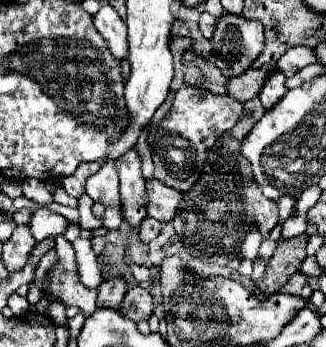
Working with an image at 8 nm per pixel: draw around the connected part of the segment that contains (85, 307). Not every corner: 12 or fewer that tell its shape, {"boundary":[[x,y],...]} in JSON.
{"boundary":[[55,239],[59,259],[49,271],[51,297],[77,305],[97,309],[97,289],[79,283],[73,247]]}

